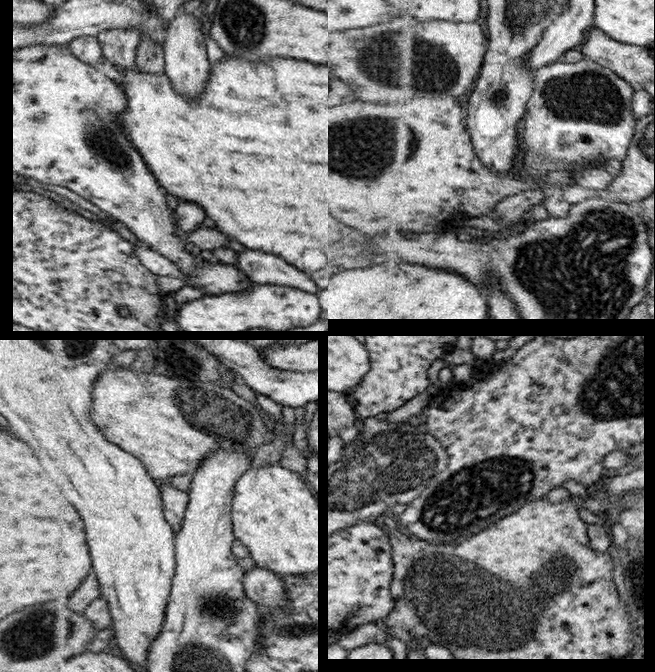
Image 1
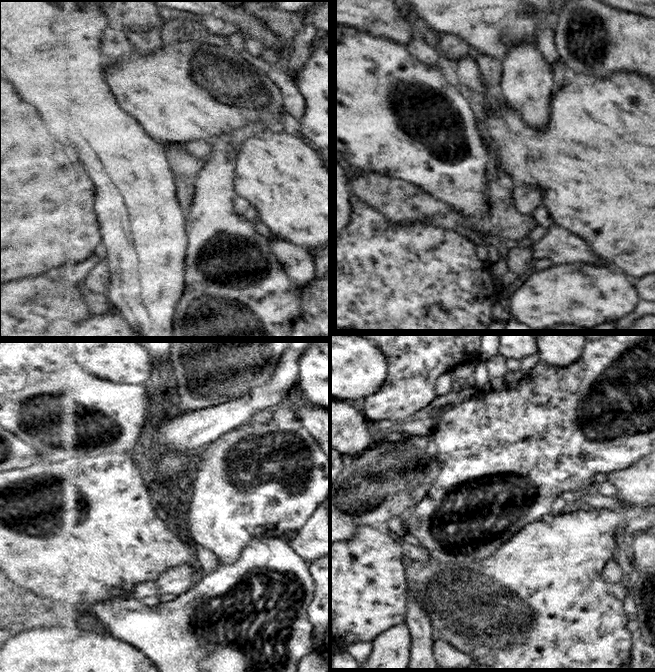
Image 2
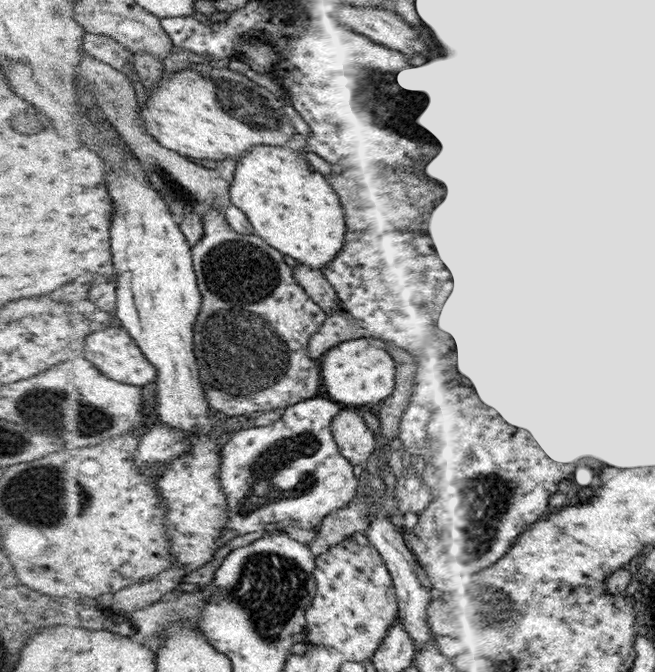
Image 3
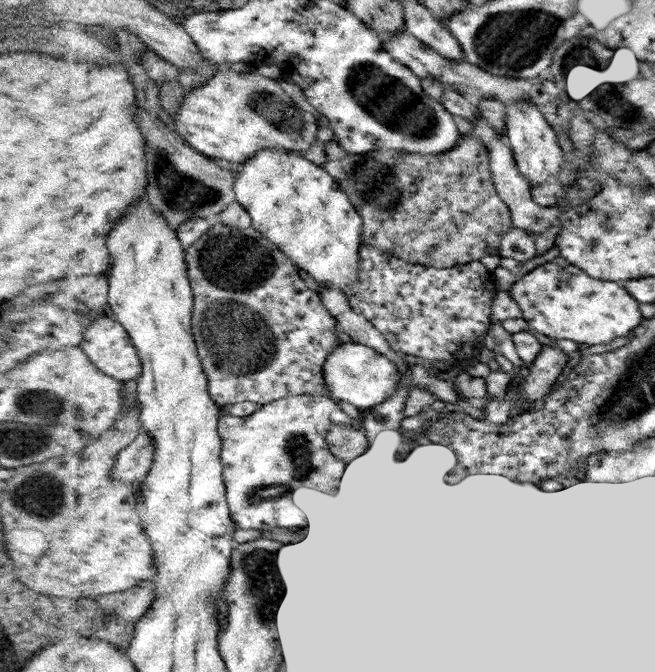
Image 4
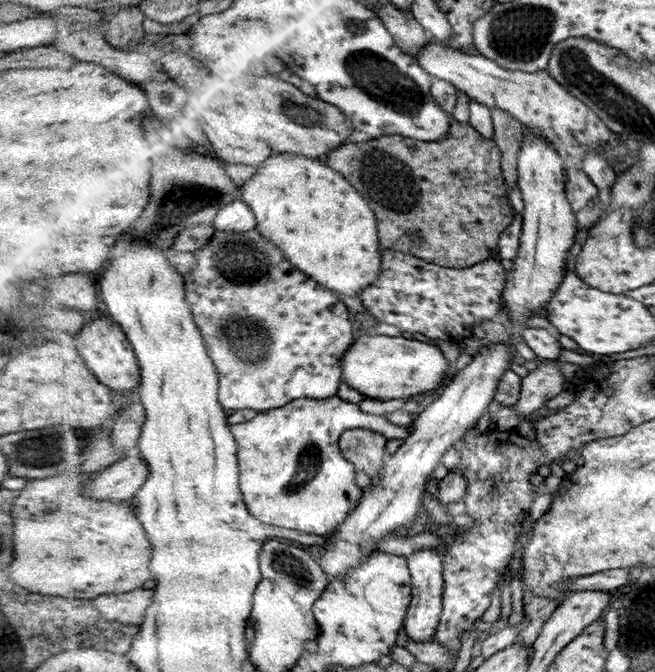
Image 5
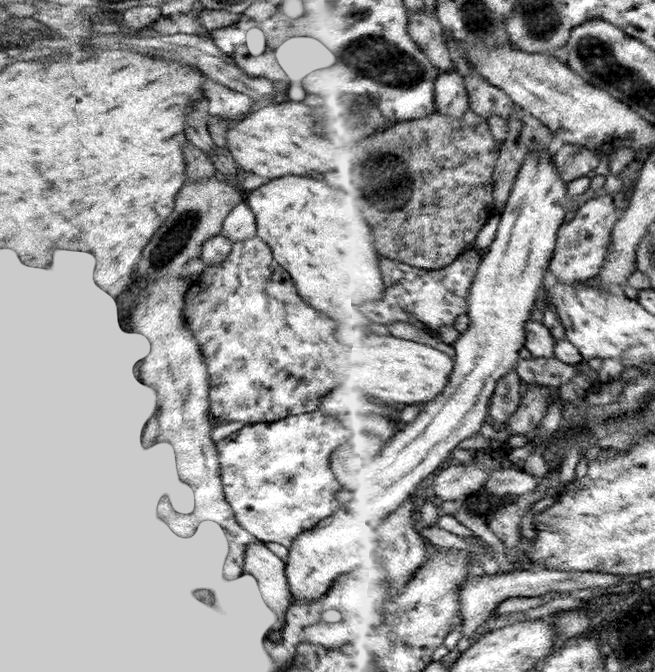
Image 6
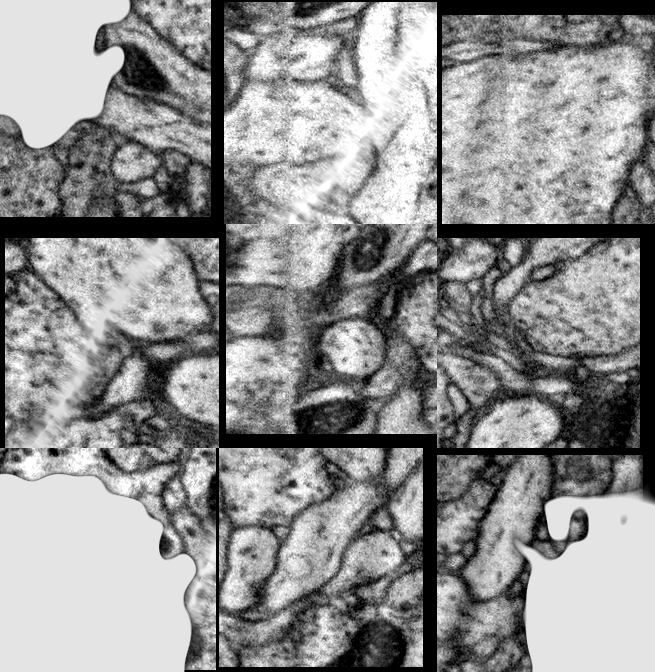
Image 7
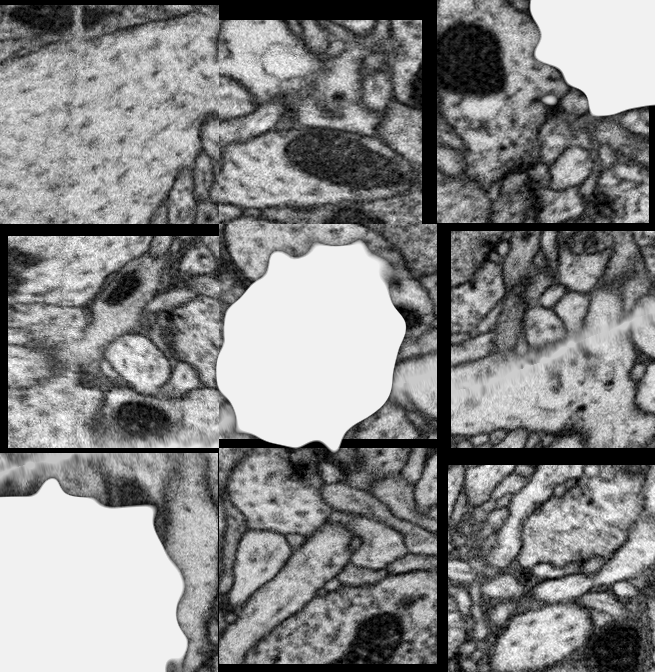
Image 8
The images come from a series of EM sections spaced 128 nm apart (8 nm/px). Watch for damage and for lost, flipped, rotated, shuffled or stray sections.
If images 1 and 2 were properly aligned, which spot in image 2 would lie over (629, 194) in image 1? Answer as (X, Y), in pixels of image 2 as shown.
(301, 558)

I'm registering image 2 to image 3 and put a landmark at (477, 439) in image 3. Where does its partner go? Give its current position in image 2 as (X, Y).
(479, 449)

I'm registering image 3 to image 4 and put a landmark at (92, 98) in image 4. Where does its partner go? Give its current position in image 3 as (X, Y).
(90, 107)

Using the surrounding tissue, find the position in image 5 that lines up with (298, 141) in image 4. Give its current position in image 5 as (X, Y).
(305, 133)

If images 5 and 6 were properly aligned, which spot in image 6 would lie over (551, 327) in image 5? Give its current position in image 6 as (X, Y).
(535, 321)

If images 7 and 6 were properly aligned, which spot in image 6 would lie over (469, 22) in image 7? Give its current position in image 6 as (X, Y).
(37, 16)

